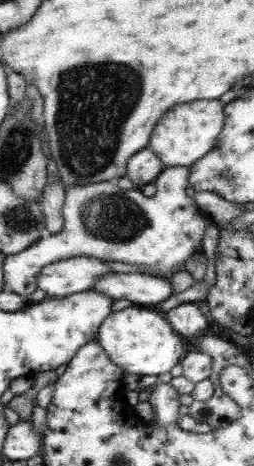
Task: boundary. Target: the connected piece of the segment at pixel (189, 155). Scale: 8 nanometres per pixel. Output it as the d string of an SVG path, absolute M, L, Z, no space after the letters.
M196 100L176 105L159 117L150 134L147 148L159 158L163 168L189 168L212 149L223 125L223 104L218 100Z

